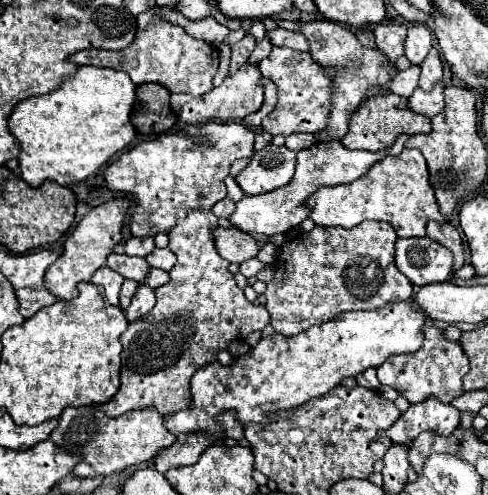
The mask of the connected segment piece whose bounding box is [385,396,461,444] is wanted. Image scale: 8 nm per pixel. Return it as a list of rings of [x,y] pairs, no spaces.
[[[431,396],[419,404],[411,404],[385,434],[397,444],[409,444],[425,430],[449,436],[459,426],[459,416],[461,412],[457,408]]]

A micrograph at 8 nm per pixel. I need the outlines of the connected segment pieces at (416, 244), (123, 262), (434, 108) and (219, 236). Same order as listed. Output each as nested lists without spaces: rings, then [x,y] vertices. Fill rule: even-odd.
[[[397,238],[395,264],[415,286],[433,282],[447,282],[451,278],[453,256],[435,240],[423,238]]]
[[[115,252],[111,254],[111,258],[107,258],[107,266],[119,272],[123,278],[129,278],[135,282],[143,282],[151,270],[145,258],[137,258],[129,254],[115,254]]]
[[[437,82],[431,92],[425,92],[425,90],[415,88],[415,92],[413,92],[411,98],[409,98],[411,110],[417,112],[417,114],[425,114],[425,116],[433,118],[433,116],[439,114],[439,112],[443,110],[443,106],[445,106],[443,90],[445,90],[443,82]]]
[[[217,228],[215,230],[215,246],[225,260],[237,262],[237,264],[241,264],[249,258],[255,258],[259,254],[257,242],[249,234],[243,234],[241,230]]]

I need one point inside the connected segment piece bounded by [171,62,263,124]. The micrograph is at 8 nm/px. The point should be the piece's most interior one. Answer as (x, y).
(240, 94)

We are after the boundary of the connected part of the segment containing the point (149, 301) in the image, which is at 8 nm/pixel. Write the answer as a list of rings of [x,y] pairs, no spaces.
[[[139,284],[137,292],[135,292],[133,298],[131,298],[131,306],[125,310],[125,316],[127,316],[129,322],[139,320],[139,318],[145,316],[153,306],[155,306],[153,288],[147,286],[147,284]]]

